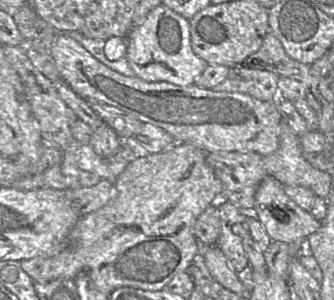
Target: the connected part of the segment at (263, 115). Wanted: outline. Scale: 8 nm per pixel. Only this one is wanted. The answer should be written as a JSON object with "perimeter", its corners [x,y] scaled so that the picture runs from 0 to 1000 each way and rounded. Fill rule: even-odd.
{"perimeter":[[[174,110],[153,180],[183,263],[257,337],[293,337],[341,353],[425,410],[455,413],[506,443],[530,477],[572,480],[614,510],[763,507],[799,520],[823,507],[838,473],[841,387],[826,340],[793,340],[710,307],[641,303],[587,287],[533,287],[506,273],[440,273],[413,257],[371,253],[284,197],[231,133]]]}

